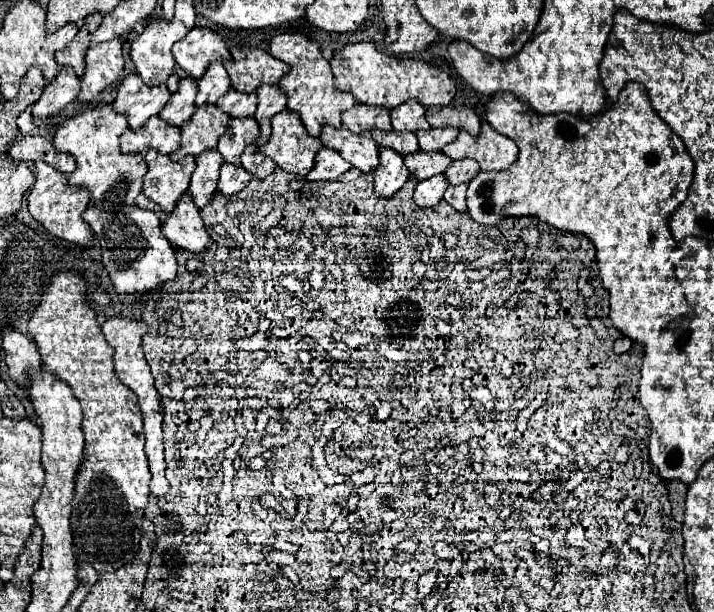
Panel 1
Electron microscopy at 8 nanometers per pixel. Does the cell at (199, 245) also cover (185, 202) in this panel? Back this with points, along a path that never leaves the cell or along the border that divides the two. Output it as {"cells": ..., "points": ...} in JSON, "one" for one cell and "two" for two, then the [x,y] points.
{"cells":"one","points":[[196,242]]}

